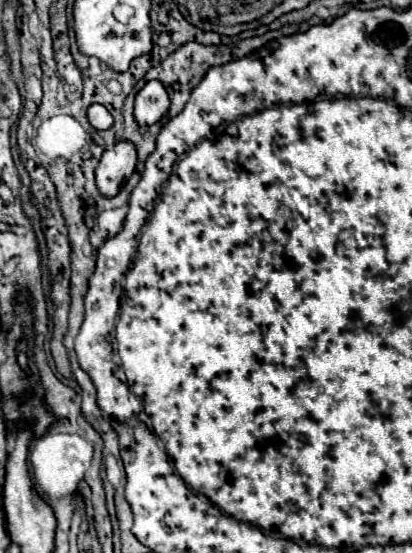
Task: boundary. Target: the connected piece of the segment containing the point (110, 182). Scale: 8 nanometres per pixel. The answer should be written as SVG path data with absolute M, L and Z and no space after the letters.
M120 141L114 147L108 147L102 153L100 165L96 167L96 187L98 187L98 191L104 197L114 197L124 187L124 183L130 179L130 175L134 173L134 169L136 169L136 147L132 143Z

